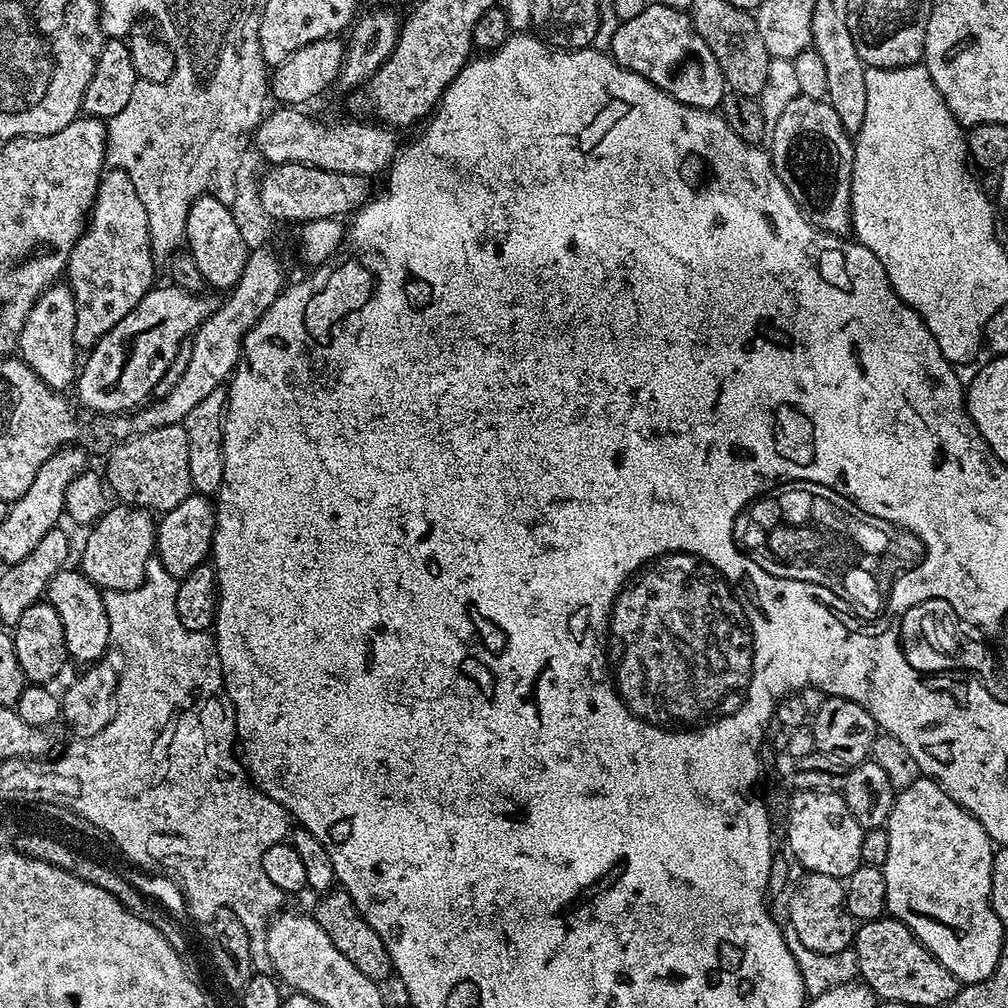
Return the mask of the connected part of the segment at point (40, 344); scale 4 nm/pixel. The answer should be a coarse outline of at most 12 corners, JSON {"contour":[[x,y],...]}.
{"contour":[[57,282],[34,302],[19,359],[57,390],[77,383],[76,303]]}

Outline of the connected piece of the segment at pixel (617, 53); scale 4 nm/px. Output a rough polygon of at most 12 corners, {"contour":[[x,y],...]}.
{"contour":[[652,2],[610,55],[678,102],[719,109],[724,75],[687,11]]}

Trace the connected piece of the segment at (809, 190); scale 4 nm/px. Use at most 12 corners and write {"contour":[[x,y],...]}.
{"contour":[[827,99],[778,117],[772,169],[814,227],[852,232],[853,137]]}

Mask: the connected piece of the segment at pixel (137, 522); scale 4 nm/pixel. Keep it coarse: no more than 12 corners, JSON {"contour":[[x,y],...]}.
{"contour":[[117,503],[87,529],[79,571],[134,590],[156,550],[153,513]]}

